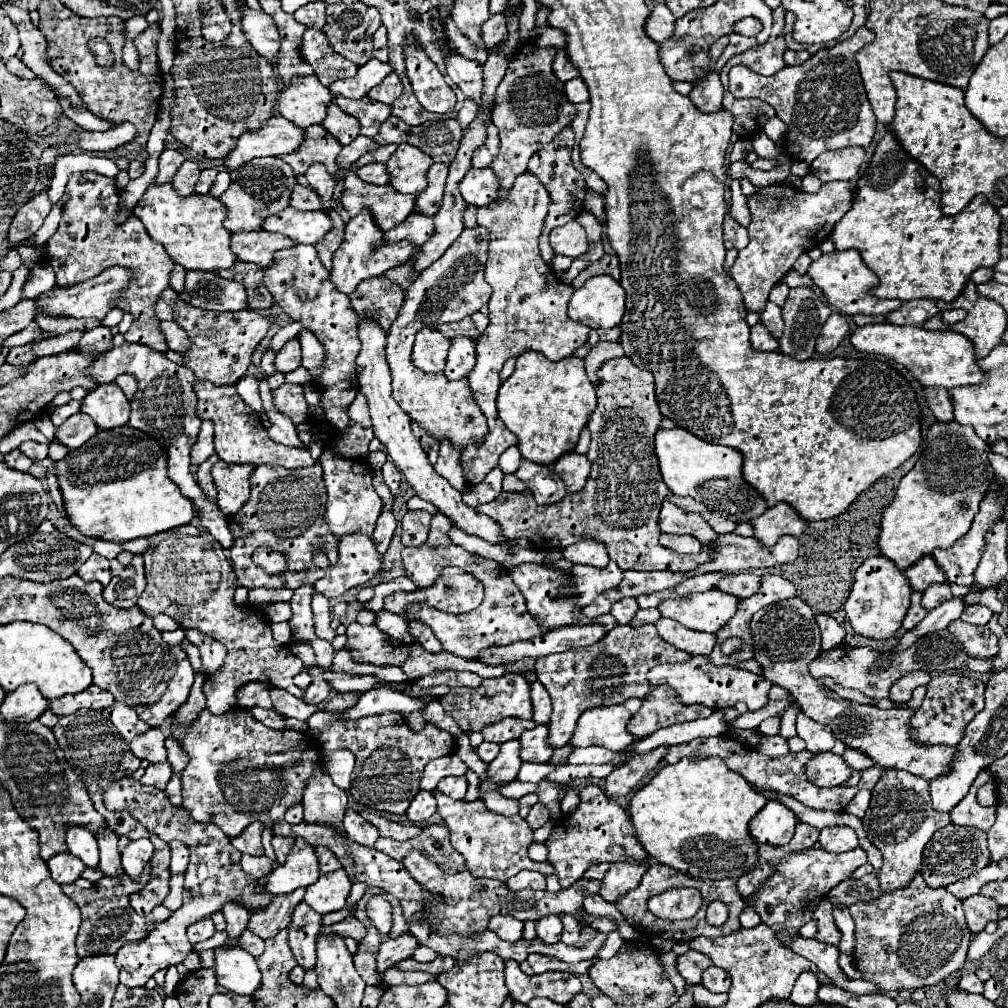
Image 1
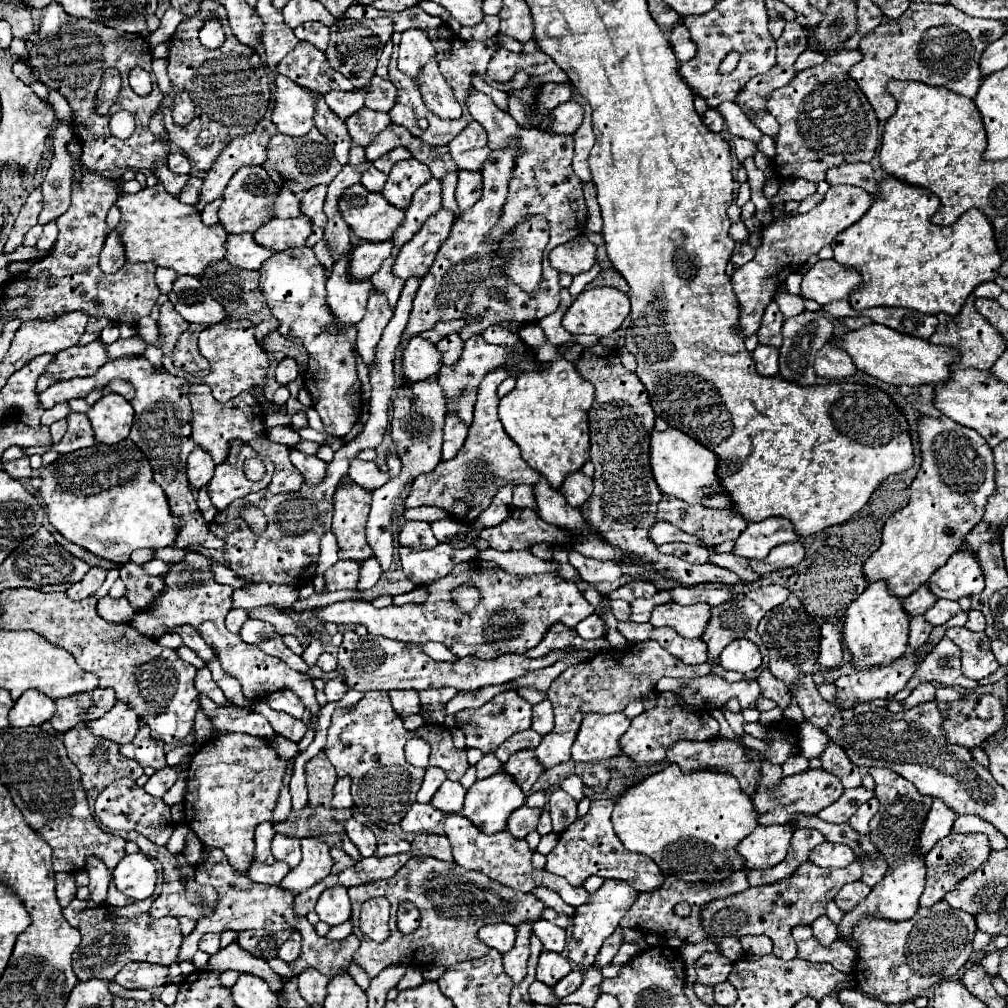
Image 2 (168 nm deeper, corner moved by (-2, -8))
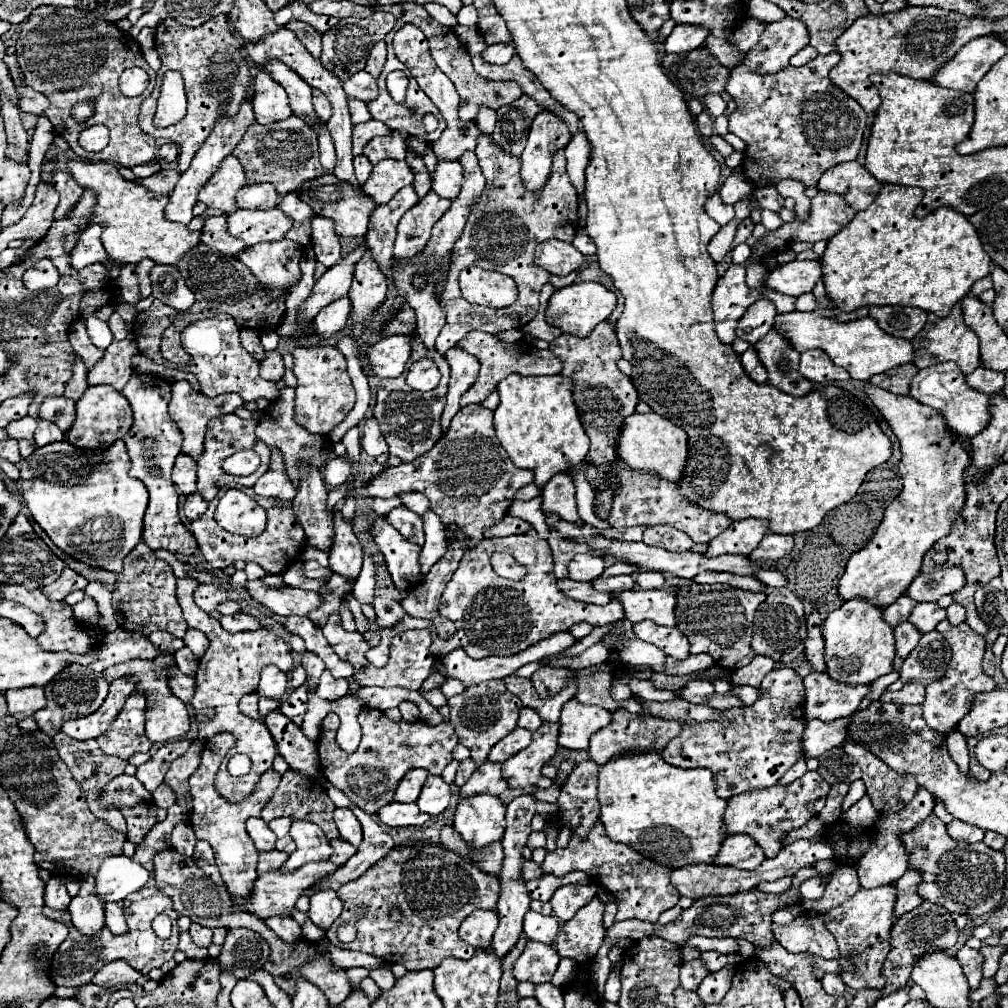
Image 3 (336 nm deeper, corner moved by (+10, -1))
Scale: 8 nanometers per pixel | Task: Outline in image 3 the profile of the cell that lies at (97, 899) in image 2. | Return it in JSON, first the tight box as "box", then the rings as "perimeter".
{"box":[69,876,105,934],"perimeter":[[[87,876],[81,880],[79,894],[69,904],[73,926],[81,934],[95,934],[101,926],[105,926],[103,902],[95,892],[95,878]]]}

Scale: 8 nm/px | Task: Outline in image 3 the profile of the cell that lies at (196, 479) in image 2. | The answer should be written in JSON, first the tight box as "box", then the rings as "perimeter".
{"box":[173,454,197,494],"perimeter":[[[179,454],[173,468],[173,482],[181,494],[191,494],[195,490],[195,472],[197,464],[189,454]]]}

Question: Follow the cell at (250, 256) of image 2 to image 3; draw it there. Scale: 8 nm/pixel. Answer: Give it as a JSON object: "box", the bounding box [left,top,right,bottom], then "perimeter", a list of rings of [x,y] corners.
{"box":[201,216,247,256],"perimeter":[[[211,216],[205,220],[205,226],[201,230],[201,242],[227,256],[237,256],[247,248],[241,238],[235,238],[227,232],[225,216]]]}

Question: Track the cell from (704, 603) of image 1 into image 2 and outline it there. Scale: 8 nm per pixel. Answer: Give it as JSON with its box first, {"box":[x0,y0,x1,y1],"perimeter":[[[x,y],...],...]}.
{"box":[649,603,711,639],"perimeter":[[[665,603],[653,609],[649,623],[653,627],[667,625],[675,629],[681,637],[693,639],[703,635],[709,617],[711,617],[711,607],[707,603],[695,603],[689,607],[677,603]]]}

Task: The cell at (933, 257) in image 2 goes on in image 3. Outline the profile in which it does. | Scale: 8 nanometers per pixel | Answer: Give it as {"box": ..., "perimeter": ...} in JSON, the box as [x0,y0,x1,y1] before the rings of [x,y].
{"box":[823,184,993,316],"perimeter":[[[883,184],[875,202],[855,214],[855,218],[845,224],[833,240],[827,242],[823,262],[823,282],[827,288],[827,296],[837,304],[839,310],[851,312],[863,306],[885,306],[885,304],[901,304],[915,306],[937,316],[947,316],[951,306],[965,298],[971,286],[989,274],[993,262],[989,254],[983,250],[981,240],[977,236],[975,226],[969,218],[961,216],[955,208],[939,208],[935,214],[925,218],[915,216],[915,208],[923,198],[921,188],[907,188],[899,184]]]}

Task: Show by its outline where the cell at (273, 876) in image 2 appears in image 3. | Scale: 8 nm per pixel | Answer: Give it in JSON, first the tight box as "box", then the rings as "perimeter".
{"box":[257,850,289,874],"perimeter":[[[269,850],[269,852],[259,852],[259,866],[257,866],[257,874],[265,874],[265,872],[275,872],[281,868],[281,864],[287,860],[289,856],[285,852],[279,850]]]}

